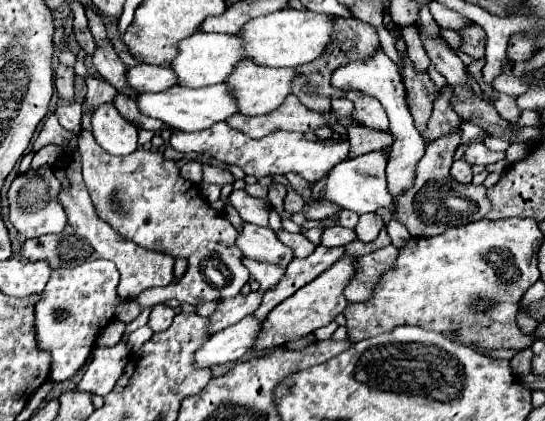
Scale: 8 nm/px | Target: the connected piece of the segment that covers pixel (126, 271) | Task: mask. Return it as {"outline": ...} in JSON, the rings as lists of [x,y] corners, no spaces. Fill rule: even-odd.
{"outline":[[[75,152],[75,156],[71,158],[69,166],[67,166],[67,176],[71,180],[71,190],[61,190],[59,200],[67,212],[67,226],[61,234],[47,234],[47,236],[39,236],[33,240],[25,240],[21,254],[27,260],[49,260],[53,268],[73,268],[79,260],[95,260],[95,258],[107,258],[113,260],[121,272],[121,282],[119,282],[119,296],[121,300],[131,300],[135,298],[139,292],[143,292],[145,288],[153,288],[153,286],[167,286],[173,280],[173,264],[175,260],[167,254],[161,252],[151,252],[143,246],[137,246],[135,242],[129,242],[125,238],[121,238],[121,234],[117,234],[117,230],[113,230],[107,222],[103,222],[97,214],[95,214],[95,206],[87,194],[87,188],[83,184],[81,178],[81,160],[79,154]]]}

